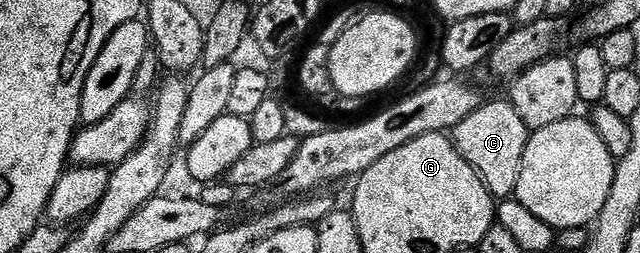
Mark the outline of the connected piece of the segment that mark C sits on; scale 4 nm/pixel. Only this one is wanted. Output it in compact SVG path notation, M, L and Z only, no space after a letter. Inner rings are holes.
M509 99L486 100L451 131L451 140L459 155L463 155L463 159L471 163L494 199L509 199L516 194L523 155L527 151L530 136L531 131L525 126L523 119L519 119L519 111L515 111L513 102Z

